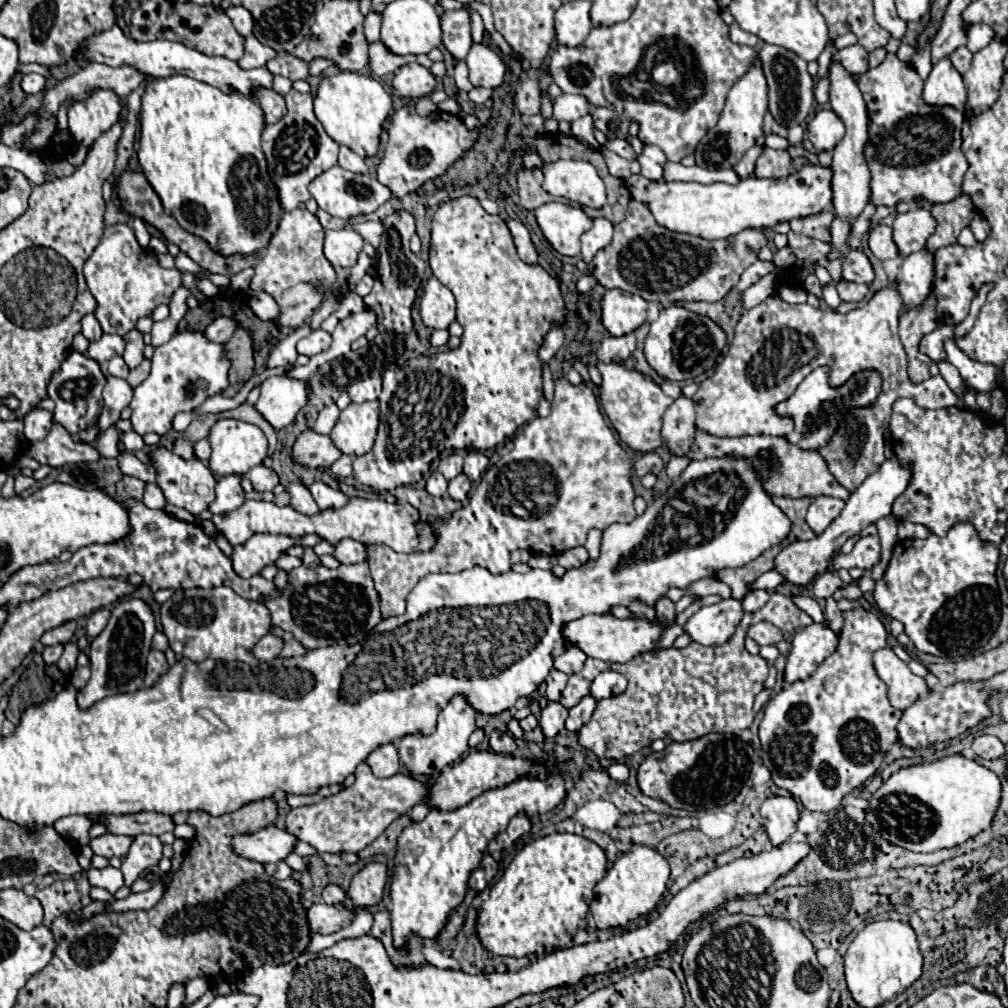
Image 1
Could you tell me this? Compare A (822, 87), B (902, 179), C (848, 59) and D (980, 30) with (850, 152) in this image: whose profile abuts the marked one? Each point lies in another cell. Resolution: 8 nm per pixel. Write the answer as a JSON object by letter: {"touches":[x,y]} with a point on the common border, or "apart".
{"A":{"touches":[829,90]},"B":{"touches":[867,141]},"C":{"touches":[842,66]},"D":"apart"}

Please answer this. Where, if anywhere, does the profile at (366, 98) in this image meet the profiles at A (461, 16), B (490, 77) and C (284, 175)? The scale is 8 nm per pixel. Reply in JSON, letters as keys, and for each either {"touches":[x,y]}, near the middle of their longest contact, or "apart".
{"A":"apart","B":"apart","C":{"touches":[322,124]}}

